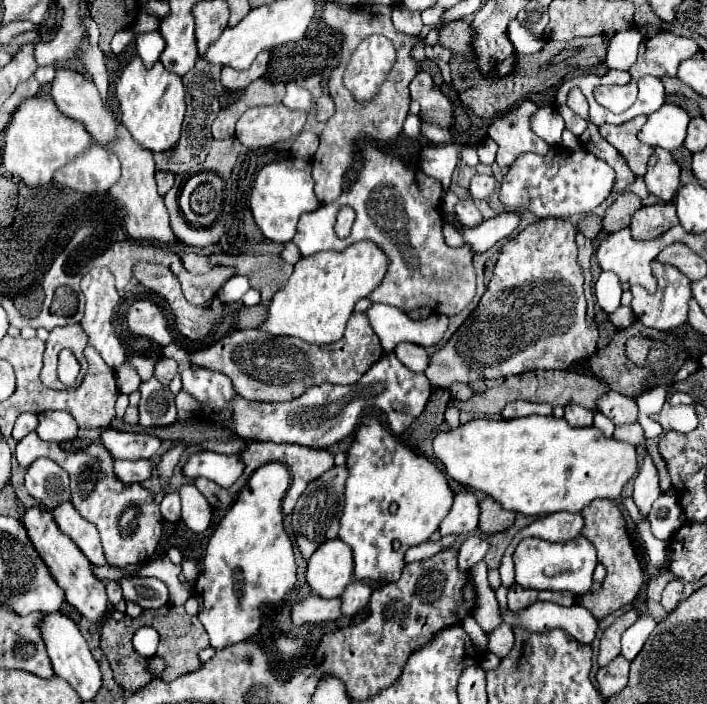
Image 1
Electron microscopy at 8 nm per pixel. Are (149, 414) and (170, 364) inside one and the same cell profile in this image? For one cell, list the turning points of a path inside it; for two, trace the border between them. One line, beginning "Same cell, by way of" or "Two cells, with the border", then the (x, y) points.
Two cells, with the border (153, 376), (156, 377), (156, 379), (158, 379), (158, 381), (160, 381), (162, 385), (168, 386)

